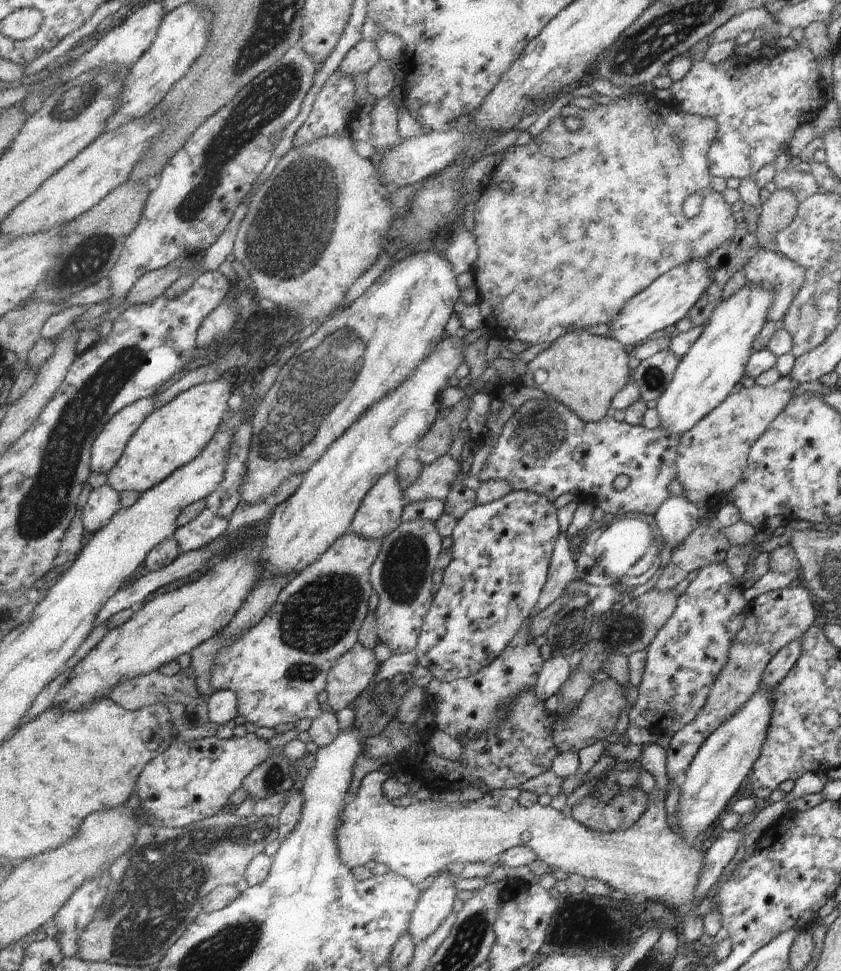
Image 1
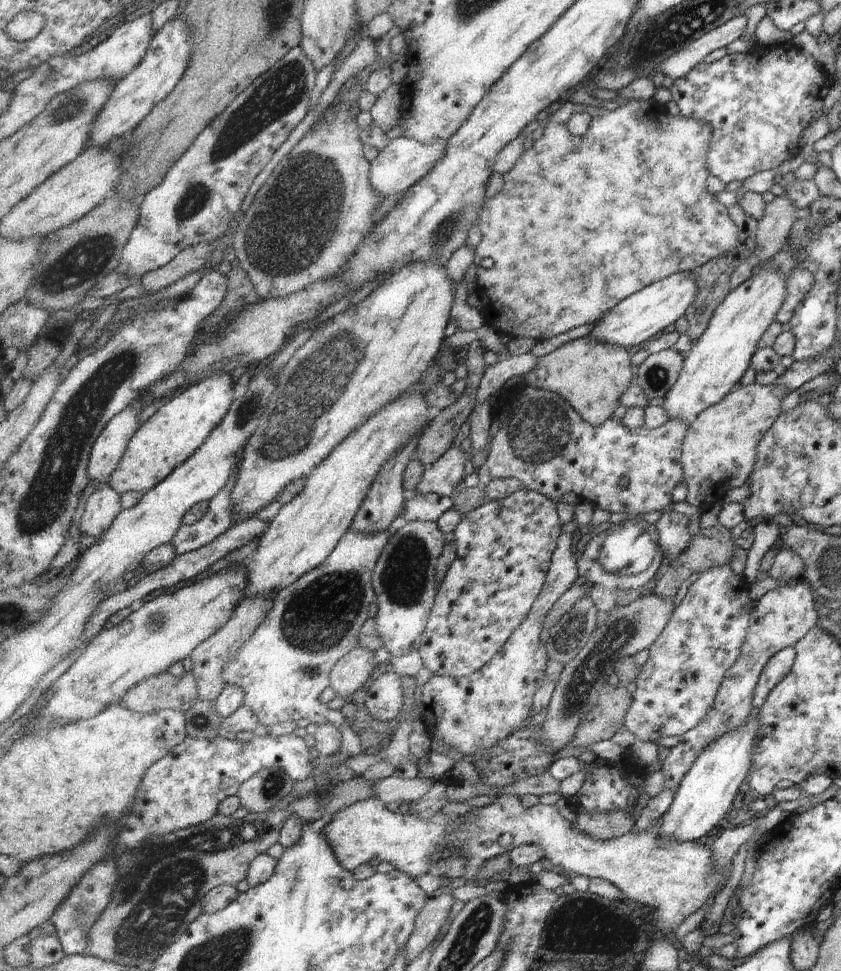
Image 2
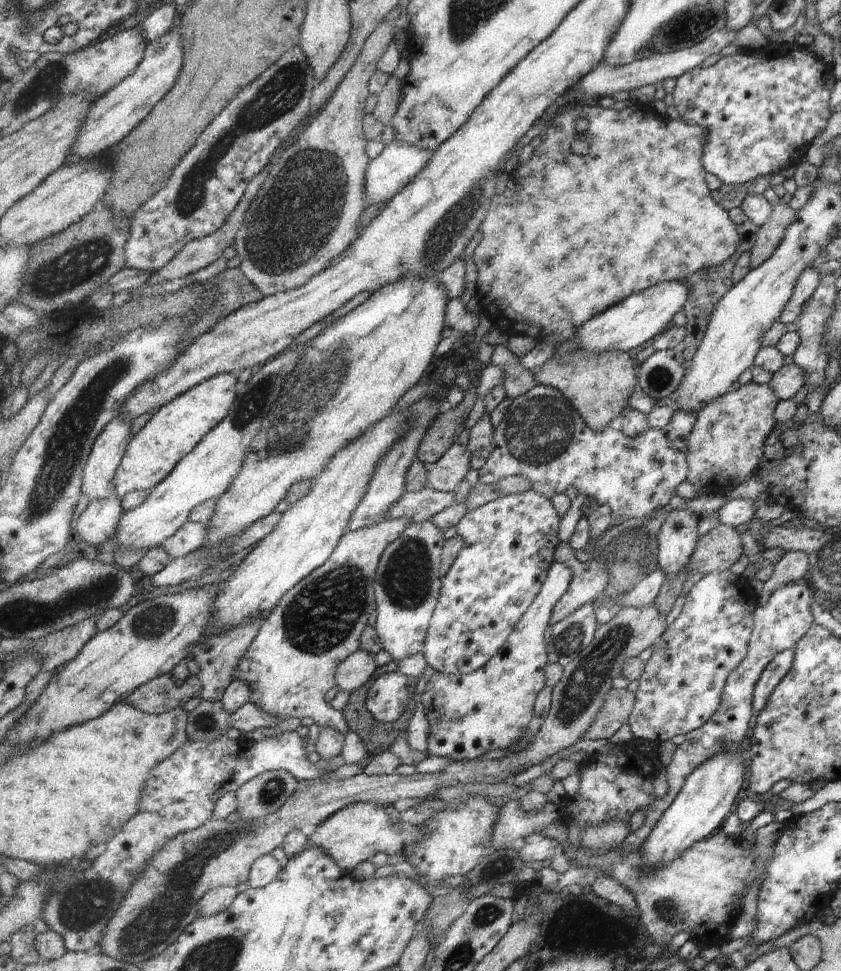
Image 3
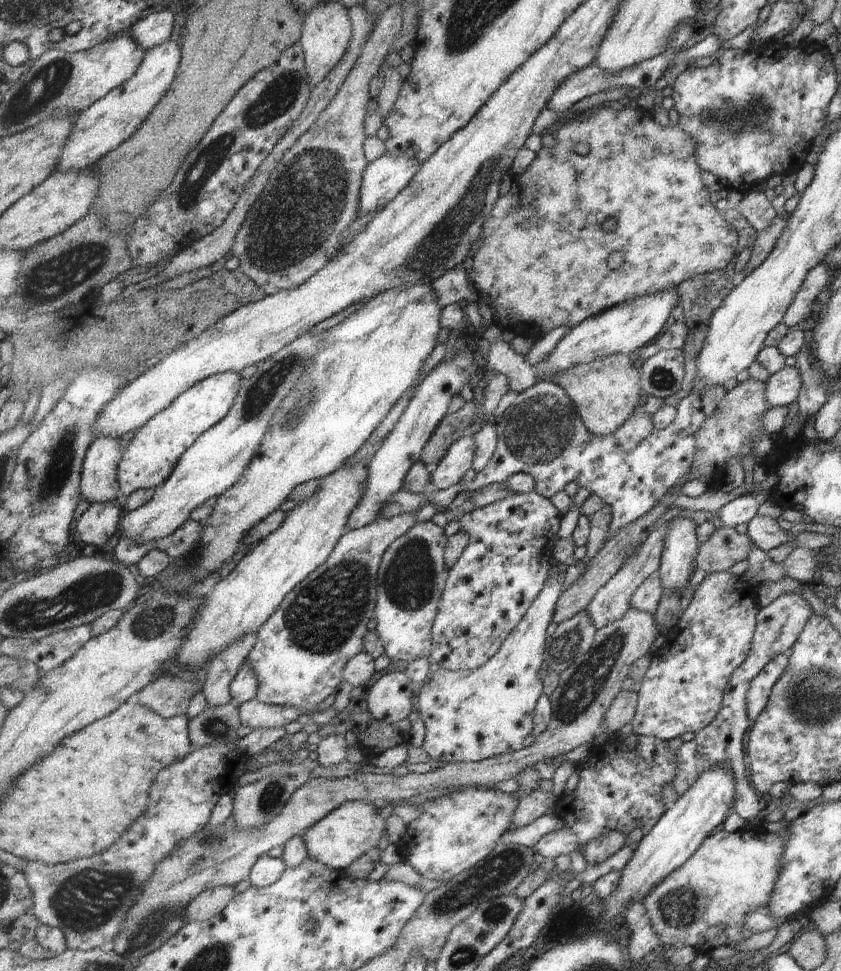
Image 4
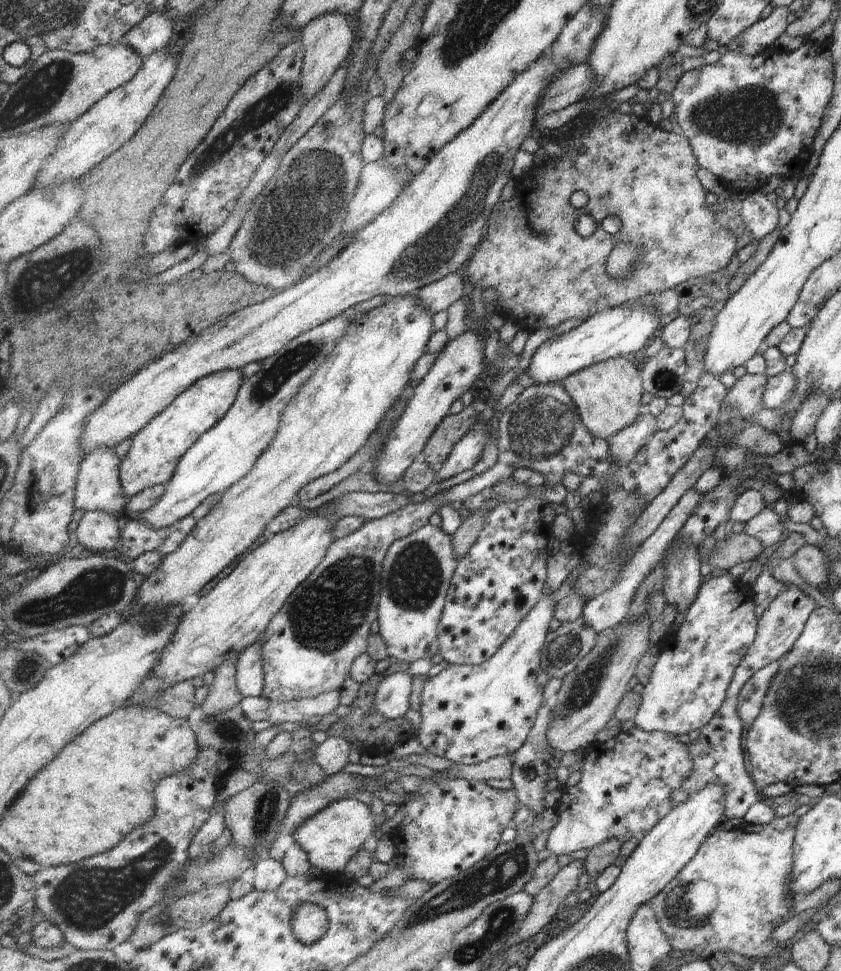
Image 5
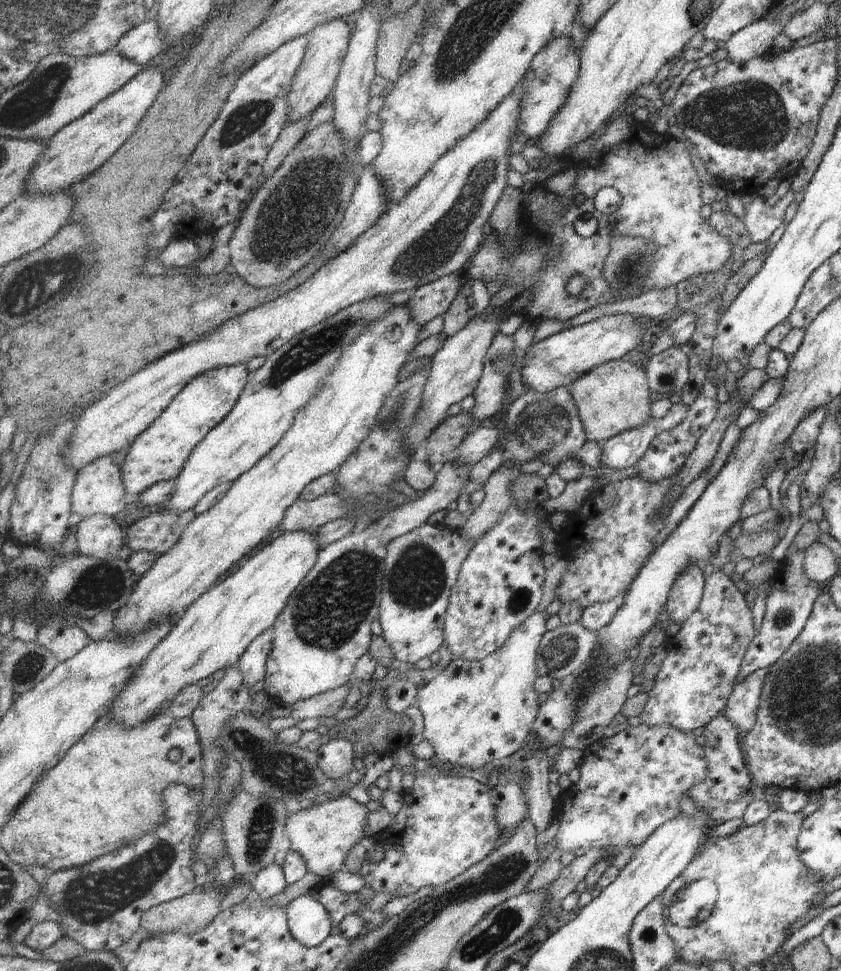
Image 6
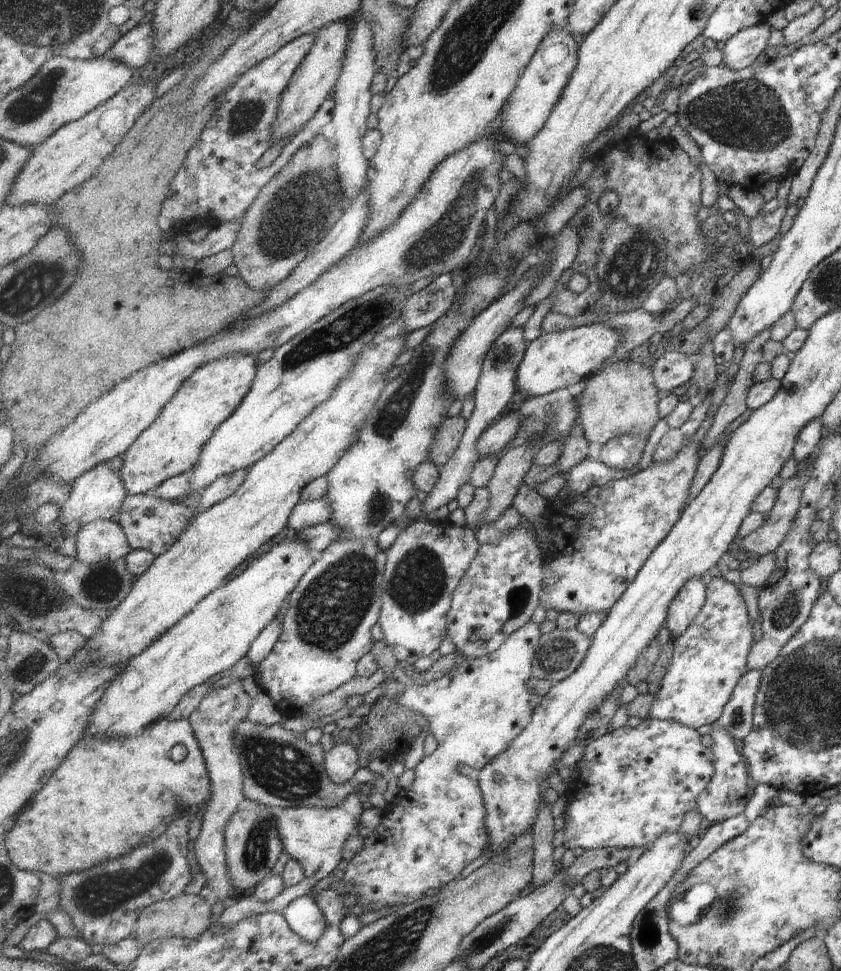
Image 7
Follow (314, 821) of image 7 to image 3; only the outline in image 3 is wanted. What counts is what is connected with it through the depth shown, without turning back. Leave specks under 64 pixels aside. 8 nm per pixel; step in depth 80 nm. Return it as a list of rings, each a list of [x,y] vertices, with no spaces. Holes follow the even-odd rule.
[[[372,801],[351,804],[317,827],[309,837],[309,845],[323,848],[348,874],[377,853],[396,855],[400,861],[408,861],[415,854],[413,850],[417,848],[417,844],[423,840],[421,826],[410,826],[400,820],[393,823],[389,814],[385,812],[385,807]]]

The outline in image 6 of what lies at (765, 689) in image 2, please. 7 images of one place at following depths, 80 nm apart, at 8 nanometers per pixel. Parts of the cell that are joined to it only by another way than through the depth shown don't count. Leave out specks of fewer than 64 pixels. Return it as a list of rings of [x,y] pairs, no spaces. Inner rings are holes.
[[[768,669],[751,672],[751,674],[743,678],[743,682],[736,684],[730,697],[725,716],[729,716],[739,726],[742,734],[749,732],[755,723],[761,688],[768,672]]]

